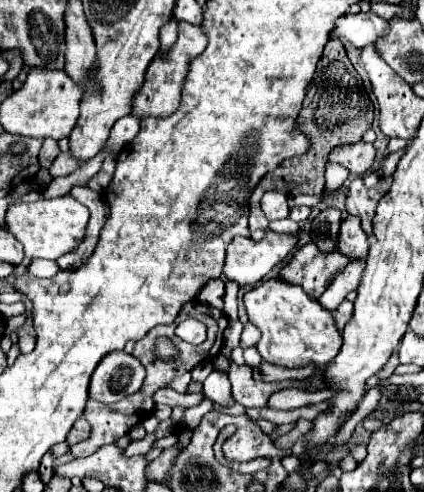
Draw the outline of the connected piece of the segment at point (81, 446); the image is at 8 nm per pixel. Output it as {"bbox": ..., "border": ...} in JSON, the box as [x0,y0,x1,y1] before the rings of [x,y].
{"bbox":[70,399,142,457],"border":[[[92,399],[86,405],[82,417],[90,423],[92,431],[88,439],[70,447],[74,457],[92,455],[98,447],[114,443],[114,439],[126,435],[136,423],[142,421],[142,417],[116,417],[116,409],[112,405],[102,405],[100,401],[92,401]]]}

